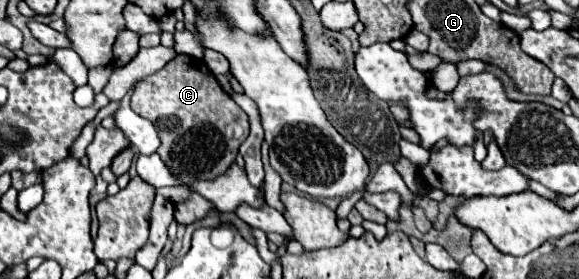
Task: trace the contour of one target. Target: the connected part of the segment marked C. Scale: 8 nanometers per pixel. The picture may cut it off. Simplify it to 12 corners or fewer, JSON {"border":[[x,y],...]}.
{"border":[[176,55],[130,107],[184,183],[222,175],[250,131],[202,61]]}

